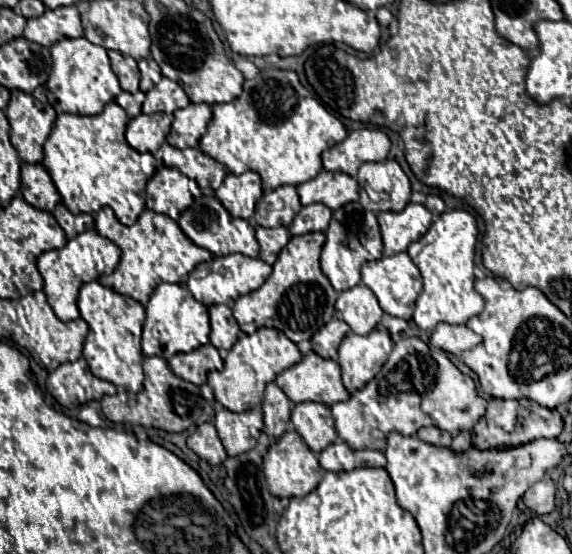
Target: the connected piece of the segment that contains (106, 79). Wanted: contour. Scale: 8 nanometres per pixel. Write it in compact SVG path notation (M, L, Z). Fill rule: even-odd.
M63 38L51 46L53 56L53 68L49 74L49 80L45 84L49 104L59 112L71 112L71 114L85 114L93 116L103 110L103 106L117 98L121 92L119 80L115 72L111 70L111 62L107 56L107 50L103 46L91 44L87 38Z

